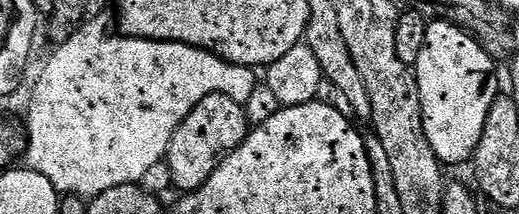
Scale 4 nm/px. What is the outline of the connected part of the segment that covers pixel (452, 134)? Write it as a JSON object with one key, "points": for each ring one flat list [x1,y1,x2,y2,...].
{"points":[[431,21,426,25,419,56,415,63,413,61,425,137,429,137,429,145,440,164,448,168,458,163,470,164,485,129,485,117,489,117,489,109,500,90,495,80,497,63,473,36,461,28,442,21]]}

